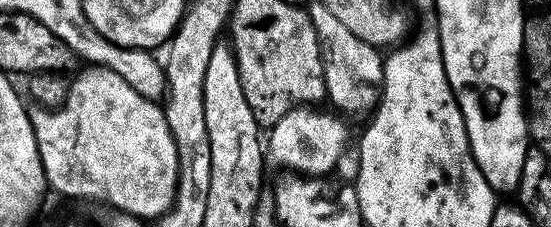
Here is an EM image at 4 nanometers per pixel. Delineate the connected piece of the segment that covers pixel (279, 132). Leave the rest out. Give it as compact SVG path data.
M293 106L288 109L278 122L272 125L266 136L266 156L280 168L289 168L289 173L299 174L305 178L324 178L328 171L344 156L344 147L348 144L348 124L343 115L335 111L323 112L320 106Z

